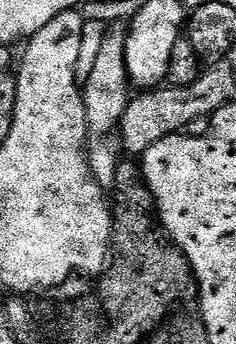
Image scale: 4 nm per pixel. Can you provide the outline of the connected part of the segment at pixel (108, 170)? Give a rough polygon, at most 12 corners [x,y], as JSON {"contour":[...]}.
{"contour":[[108,25],[82,85],[87,163],[109,192],[119,156],[108,142],[127,107],[128,25]]}

